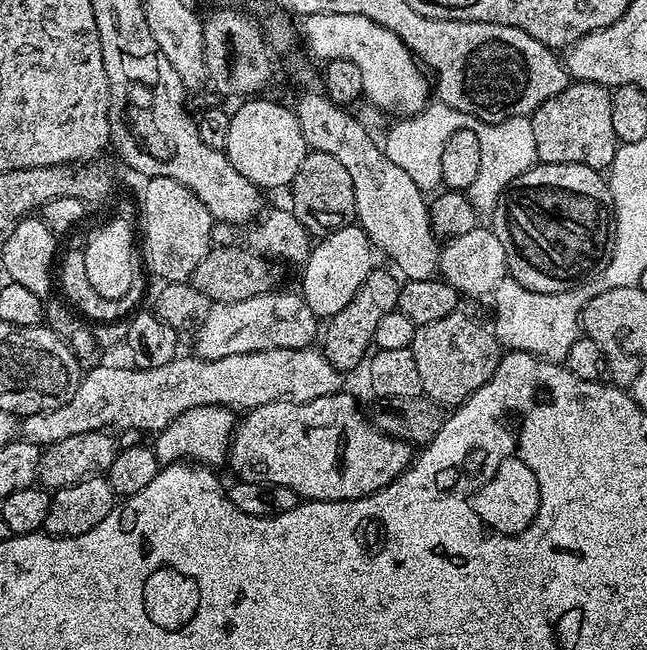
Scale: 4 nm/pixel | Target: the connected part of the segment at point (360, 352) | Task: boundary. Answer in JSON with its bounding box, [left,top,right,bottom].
[322,267,401,372]

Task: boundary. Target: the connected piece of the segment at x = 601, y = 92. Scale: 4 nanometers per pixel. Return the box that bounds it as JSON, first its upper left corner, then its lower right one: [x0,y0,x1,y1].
[530,80,618,170]

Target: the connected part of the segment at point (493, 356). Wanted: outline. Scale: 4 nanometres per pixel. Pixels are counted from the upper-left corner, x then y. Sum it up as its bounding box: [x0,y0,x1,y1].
[411,310,502,406]

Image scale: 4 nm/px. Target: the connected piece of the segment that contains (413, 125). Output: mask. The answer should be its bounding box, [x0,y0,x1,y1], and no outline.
[382,100,466,192]

